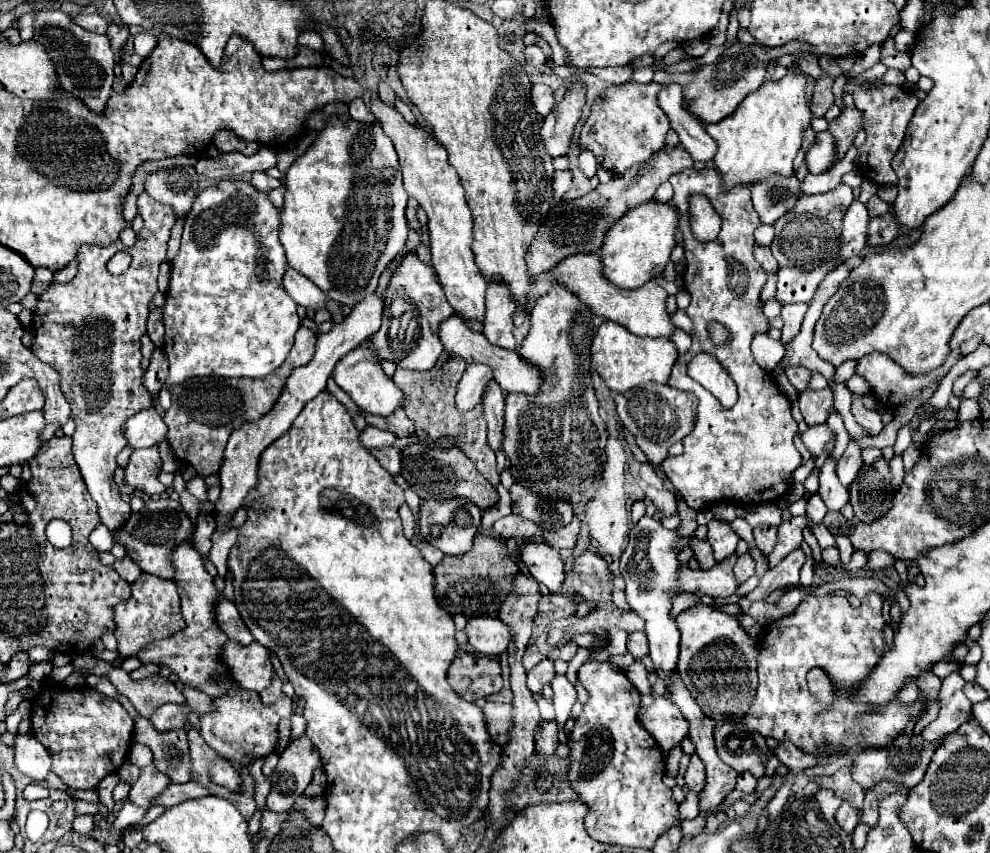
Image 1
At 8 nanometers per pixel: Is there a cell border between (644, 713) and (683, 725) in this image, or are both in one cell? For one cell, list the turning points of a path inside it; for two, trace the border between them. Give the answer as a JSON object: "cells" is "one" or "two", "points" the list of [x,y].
{"cells":"one","points":[[648,715]]}

